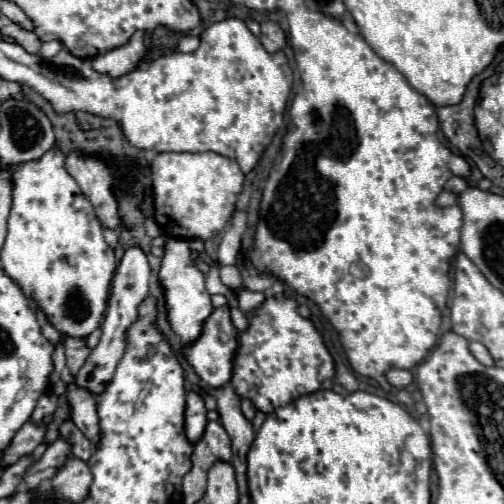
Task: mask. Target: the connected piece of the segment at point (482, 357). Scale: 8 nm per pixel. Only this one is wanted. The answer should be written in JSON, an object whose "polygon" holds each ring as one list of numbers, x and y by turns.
{"polygon":[[471,342,471,344,469,344,469,350,471,350,471,354,473,354,481,364,485,364,485,366,493,366,493,358,491,358,491,354,487,352,487,348,485,348,483,344,479,344,479,342]]}

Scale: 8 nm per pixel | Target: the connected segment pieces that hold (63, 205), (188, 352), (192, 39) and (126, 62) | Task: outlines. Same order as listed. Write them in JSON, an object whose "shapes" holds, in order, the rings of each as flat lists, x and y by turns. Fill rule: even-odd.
{"shapes":[[[51,148,39,160,15,166,13,182,13,206,9,214,7,238,1,250,1,268,35,304,47,312,51,324,61,334,87,338,103,320,111,278,117,266,115,254,103,238,103,228,93,212,93,206,65,170,65,154,59,148]],[[223,306,223,308,215,308,213,314,203,322,203,332,201,332,201,336,199,336,197,340,185,344,183,356,185,356,185,360,195,368,197,376,199,376,207,386,219,388,219,386,227,384,229,378,231,378,231,366,233,366,235,348,237,348,237,332,235,332,235,326,231,324,229,308]],[[183,36,179,40,177,52,195,52,199,48,199,38,197,36]],[[137,32,125,46,115,48,107,52,105,56,99,56,93,60,93,70,101,74,111,74,111,78,119,78,127,72,131,72,139,60,145,56,147,46,143,44,143,34]]]}

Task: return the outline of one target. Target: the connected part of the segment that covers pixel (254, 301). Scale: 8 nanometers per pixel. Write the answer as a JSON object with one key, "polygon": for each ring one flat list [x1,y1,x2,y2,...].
{"polygon":[[241,288,241,290,233,292,233,296,239,302,239,308,241,308,243,314,247,314,249,310,255,310,265,300,263,292,253,292,253,290,247,290,247,288]]}

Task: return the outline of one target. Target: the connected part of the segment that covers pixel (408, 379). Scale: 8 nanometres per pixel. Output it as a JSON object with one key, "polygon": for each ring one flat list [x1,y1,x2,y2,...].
{"polygon":[[389,370,387,380,395,388,407,388,413,382,413,376,409,370]]}

